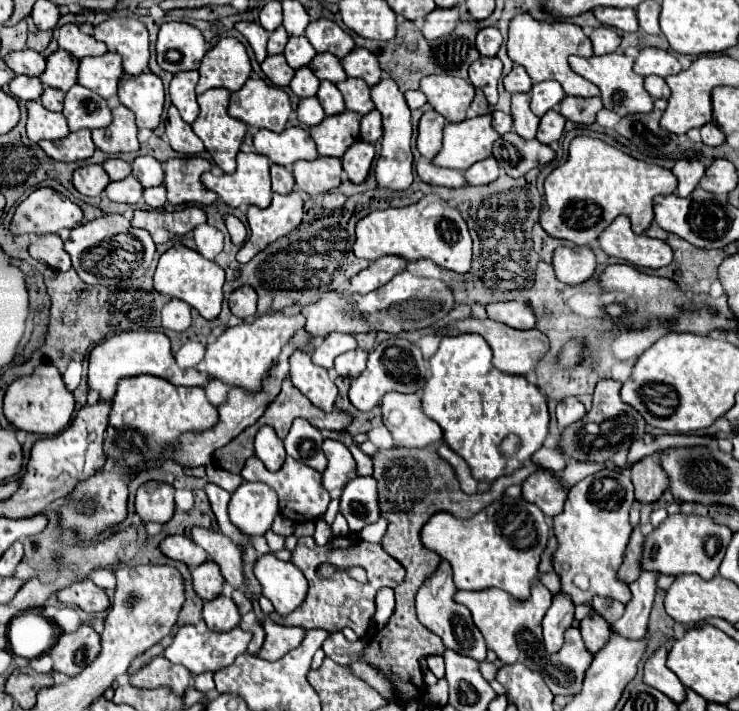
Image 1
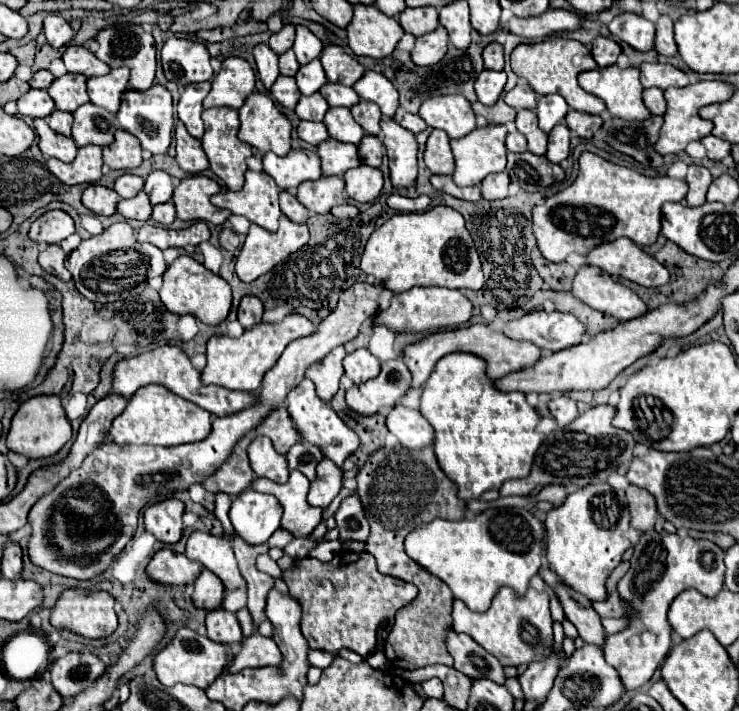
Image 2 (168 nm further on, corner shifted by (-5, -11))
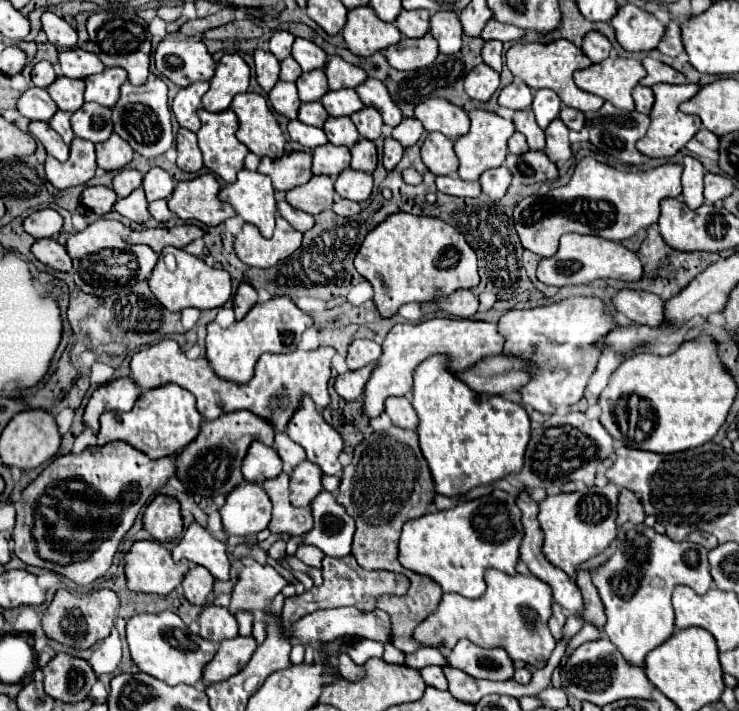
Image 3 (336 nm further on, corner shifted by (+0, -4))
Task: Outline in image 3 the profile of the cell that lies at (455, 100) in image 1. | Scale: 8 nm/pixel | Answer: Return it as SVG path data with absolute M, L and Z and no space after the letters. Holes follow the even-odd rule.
M428 99L416 105L414 117L422 121L426 131L440 131L450 139L458 139L468 131L468 113L444 99Z

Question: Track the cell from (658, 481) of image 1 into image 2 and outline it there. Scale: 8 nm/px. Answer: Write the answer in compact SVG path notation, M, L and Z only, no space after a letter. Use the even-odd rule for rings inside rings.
M629 486L627 488L627 504L629 504L629 512L631 512L631 526L641 532L651 530L657 520L655 498L637 486Z

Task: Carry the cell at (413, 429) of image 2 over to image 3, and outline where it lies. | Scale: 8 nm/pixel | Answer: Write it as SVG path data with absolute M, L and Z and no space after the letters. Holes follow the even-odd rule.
M390 397L386 401L386 413L396 427L410 431L418 429L418 415L406 397Z

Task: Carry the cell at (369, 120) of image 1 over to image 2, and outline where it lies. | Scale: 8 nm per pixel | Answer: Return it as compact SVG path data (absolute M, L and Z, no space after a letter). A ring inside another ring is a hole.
M363 136L361 144L359 144L359 158L363 164L369 164L373 168L379 168L381 166L381 158L383 158L383 144L377 136Z

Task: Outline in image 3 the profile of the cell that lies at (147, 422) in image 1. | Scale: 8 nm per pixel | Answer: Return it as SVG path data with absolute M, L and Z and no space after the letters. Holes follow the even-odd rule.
M166 383L156 389L144 391L128 413L120 413L116 417L114 413L104 413L100 417L98 445L122 439L128 441L130 445L136 445L136 449L150 453L150 457L164 457L168 453L178 453L196 439L200 431L200 417L202 415L196 411L194 395L178 385Z

